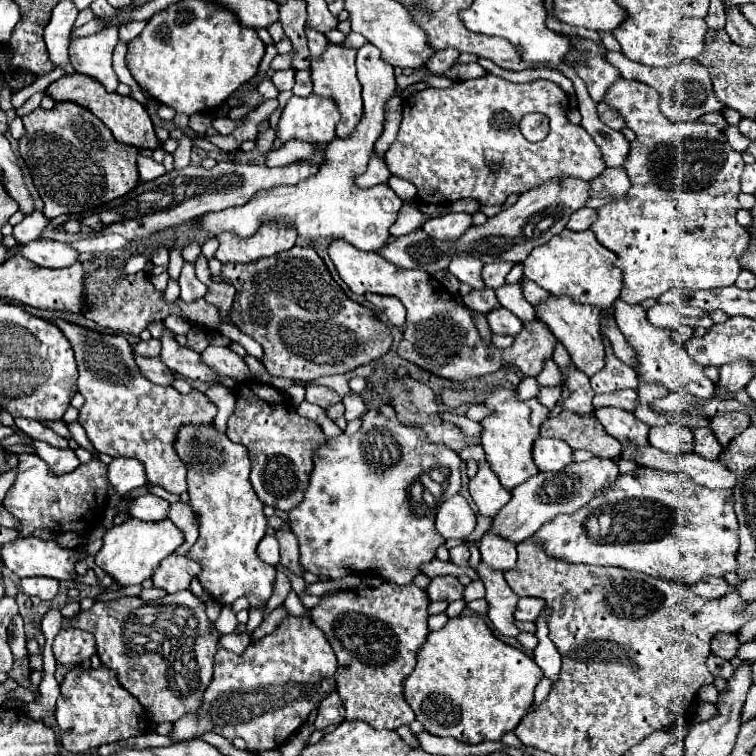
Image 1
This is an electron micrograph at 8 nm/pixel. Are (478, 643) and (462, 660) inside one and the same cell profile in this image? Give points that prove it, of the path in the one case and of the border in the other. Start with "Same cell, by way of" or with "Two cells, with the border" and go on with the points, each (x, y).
Same cell, by way of (466, 660)

